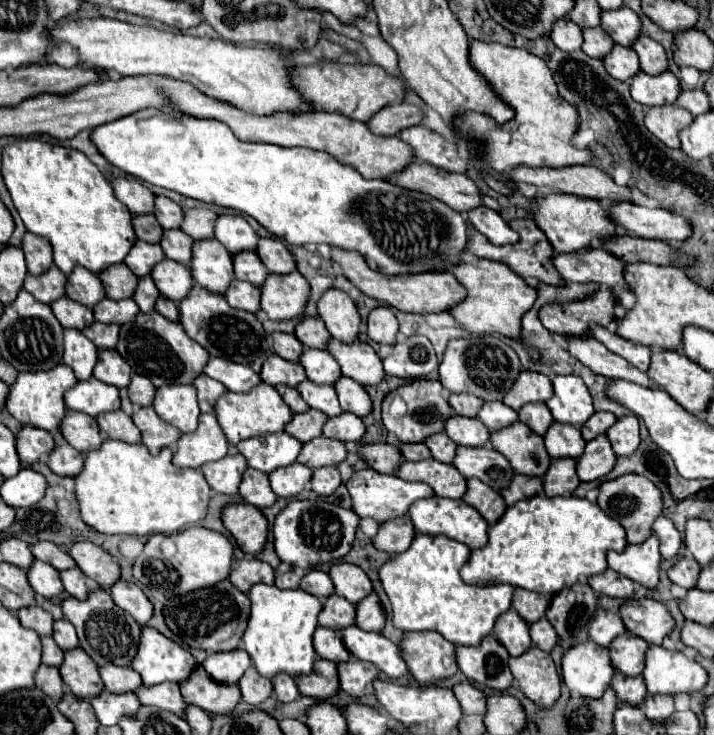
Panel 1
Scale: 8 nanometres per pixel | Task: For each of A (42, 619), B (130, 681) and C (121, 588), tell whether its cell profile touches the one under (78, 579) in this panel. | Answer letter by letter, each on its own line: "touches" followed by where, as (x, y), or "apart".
A: apart
B: apart
C: apart

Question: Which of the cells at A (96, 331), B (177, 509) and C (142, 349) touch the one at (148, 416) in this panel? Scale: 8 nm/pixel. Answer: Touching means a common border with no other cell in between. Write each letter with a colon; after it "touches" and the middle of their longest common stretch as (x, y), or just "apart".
A: apart
B: touches (151, 452)
C: apart

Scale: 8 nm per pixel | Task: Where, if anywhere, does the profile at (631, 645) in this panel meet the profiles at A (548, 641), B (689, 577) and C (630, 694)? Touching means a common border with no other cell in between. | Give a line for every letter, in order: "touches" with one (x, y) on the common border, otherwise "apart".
A: apart
B: apart
C: touches (625, 674)

